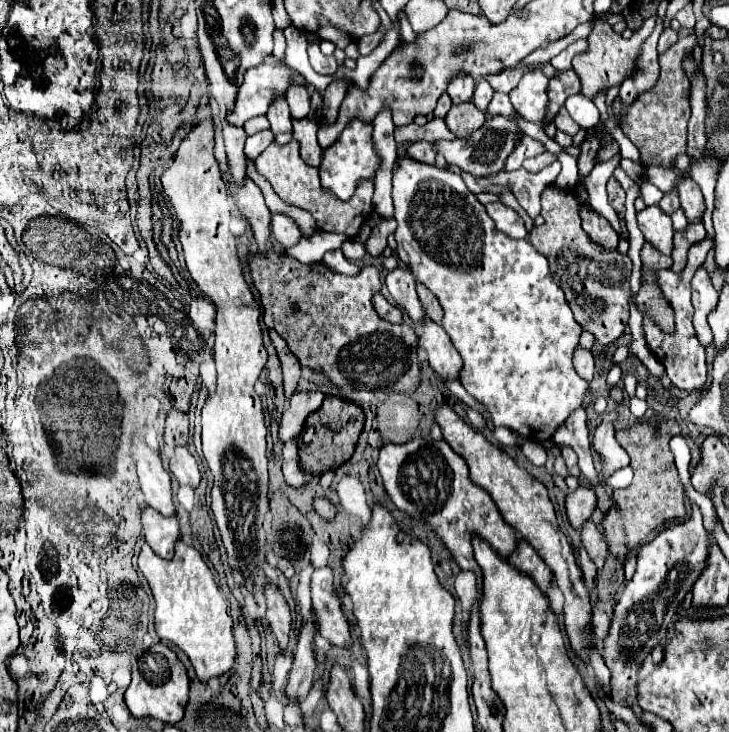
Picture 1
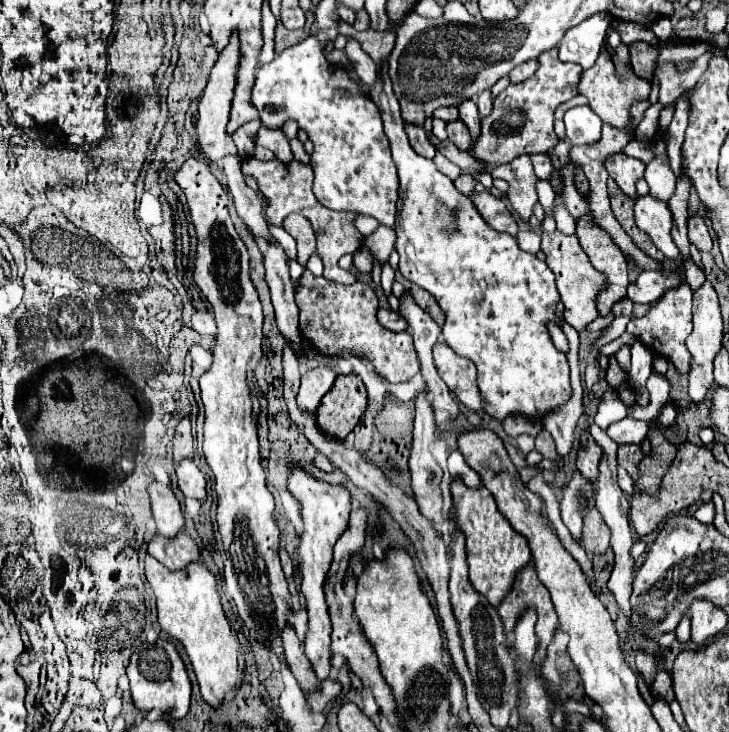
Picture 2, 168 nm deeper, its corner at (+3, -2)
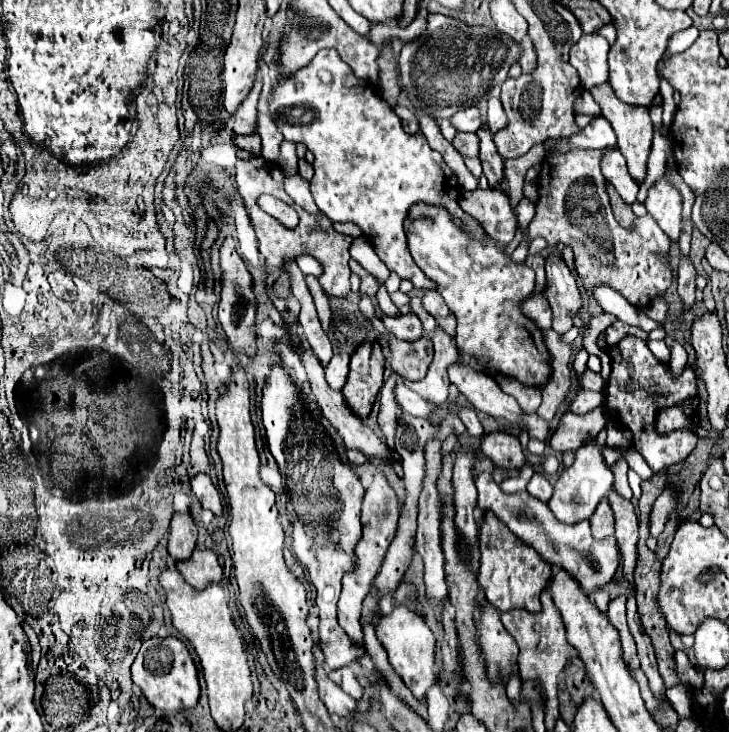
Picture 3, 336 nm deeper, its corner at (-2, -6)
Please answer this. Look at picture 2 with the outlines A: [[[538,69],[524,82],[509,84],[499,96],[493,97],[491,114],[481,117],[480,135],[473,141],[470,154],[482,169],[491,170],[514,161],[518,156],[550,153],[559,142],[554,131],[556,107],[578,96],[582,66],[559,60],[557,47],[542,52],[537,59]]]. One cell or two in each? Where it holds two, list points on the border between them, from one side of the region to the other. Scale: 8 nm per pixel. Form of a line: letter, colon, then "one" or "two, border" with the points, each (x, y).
A: one

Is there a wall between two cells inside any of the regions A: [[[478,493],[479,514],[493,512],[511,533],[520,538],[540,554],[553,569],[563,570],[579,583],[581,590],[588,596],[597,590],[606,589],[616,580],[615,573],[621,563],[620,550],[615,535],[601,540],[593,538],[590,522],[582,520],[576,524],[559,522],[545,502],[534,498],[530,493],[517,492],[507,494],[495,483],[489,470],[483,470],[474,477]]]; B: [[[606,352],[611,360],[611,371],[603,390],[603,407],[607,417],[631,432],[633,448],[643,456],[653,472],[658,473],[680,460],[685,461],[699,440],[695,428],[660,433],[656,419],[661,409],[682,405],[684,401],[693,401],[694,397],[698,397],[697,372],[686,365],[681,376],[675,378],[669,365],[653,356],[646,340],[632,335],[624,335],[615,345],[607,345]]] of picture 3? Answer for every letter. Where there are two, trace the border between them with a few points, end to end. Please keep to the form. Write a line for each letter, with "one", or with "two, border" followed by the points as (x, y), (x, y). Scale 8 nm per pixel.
A: one
B: one

